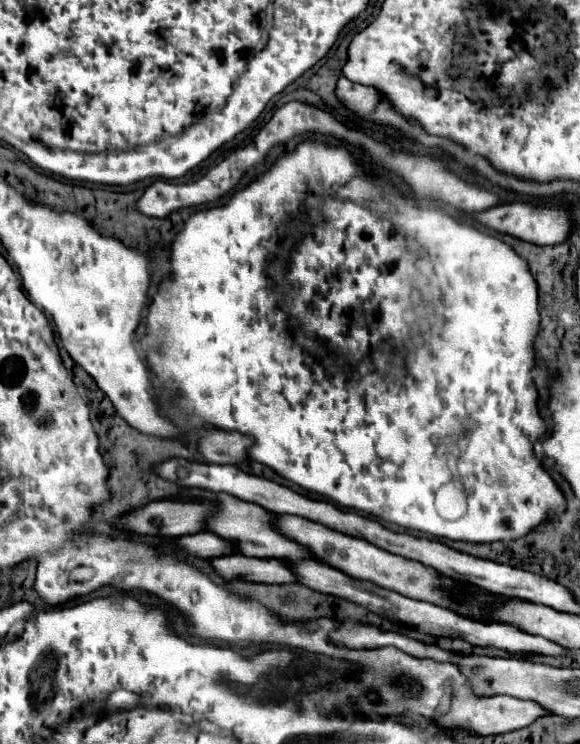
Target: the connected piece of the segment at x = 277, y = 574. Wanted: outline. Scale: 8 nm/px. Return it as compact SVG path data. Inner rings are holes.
M243 554L237 556L221 556L213 560L215 570L223 578L243 578L251 582L267 582L267 584L291 584L299 582L295 572L285 560L277 558L249 558Z

